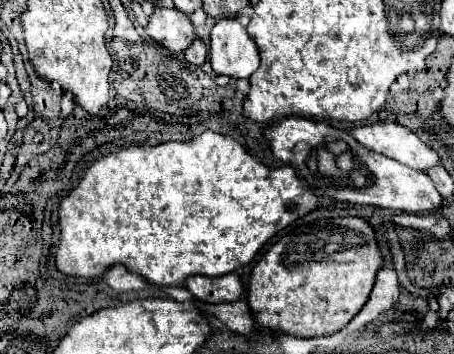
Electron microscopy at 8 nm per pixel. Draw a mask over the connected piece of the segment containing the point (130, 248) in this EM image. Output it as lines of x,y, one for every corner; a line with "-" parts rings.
206,131
192,141
182,141
182,143
168,141
168,143
160,143
156,147
128,147
128,149
122,149
118,153
110,153
110,155
102,157
100,161
96,161
86,171
80,185
60,203
61,240
60,249
56,253
56,267
68,275
84,275
86,277
86,275
102,275
108,267
122,263
128,267
128,271
134,271
134,273
146,277
150,283
180,287
184,283
184,279
190,275
220,277
220,275
228,275
228,273
236,271
242,265
248,265
254,259
254,255
258,253
258,249
270,237
274,237
284,227
292,225
296,219
316,211
318,207
320,207
318,197
306,185
302,185
302,181
296,177
296,173
290,165
266,167
260,161
256,161
240,143
234,143
234,139
230,139
226,135

